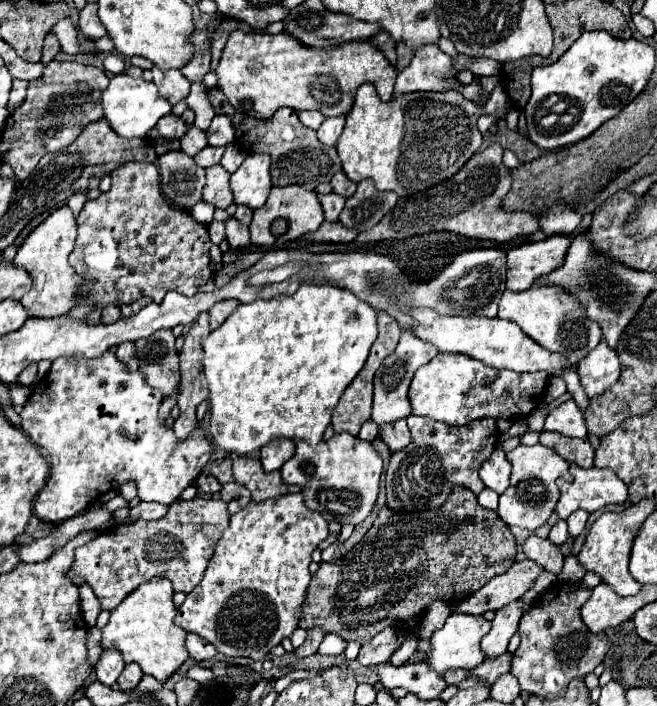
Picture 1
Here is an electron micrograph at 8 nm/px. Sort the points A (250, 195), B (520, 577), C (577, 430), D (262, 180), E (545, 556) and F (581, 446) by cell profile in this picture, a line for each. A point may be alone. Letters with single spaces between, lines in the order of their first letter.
A D
B
C
E
F

